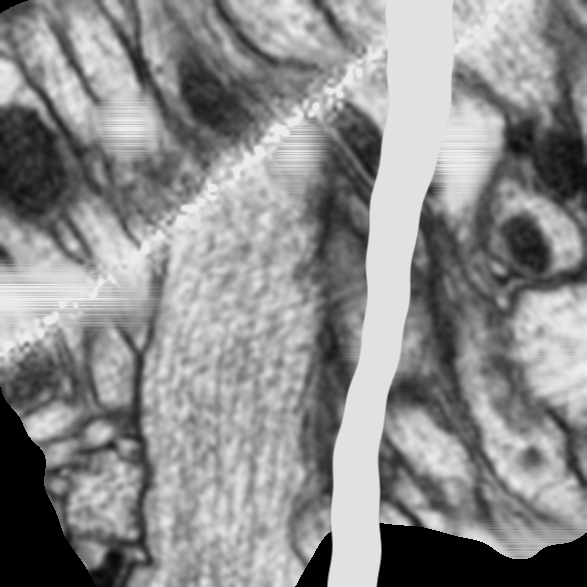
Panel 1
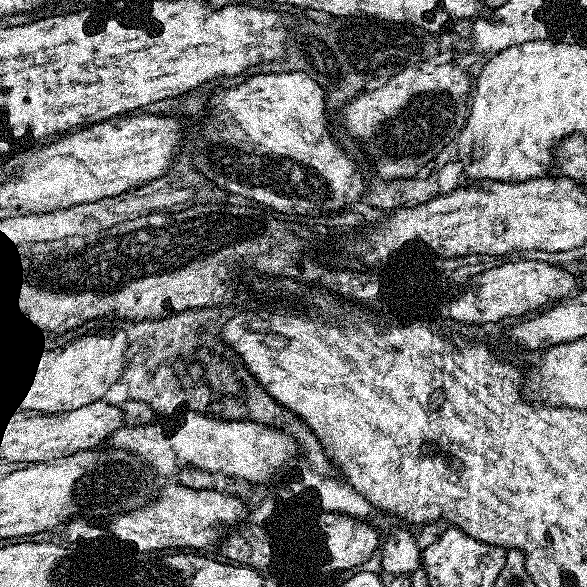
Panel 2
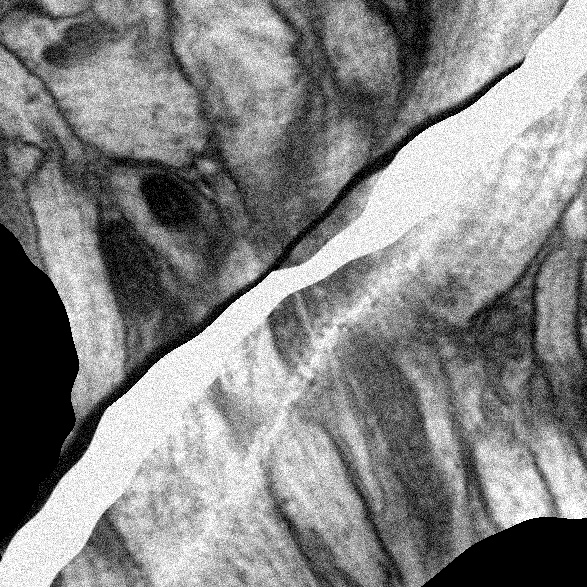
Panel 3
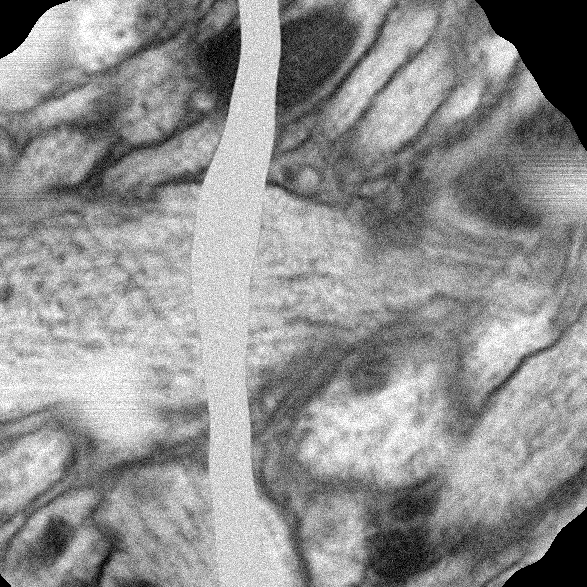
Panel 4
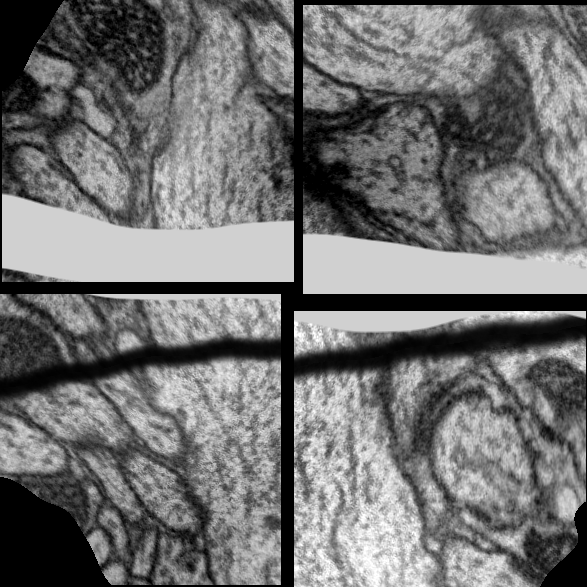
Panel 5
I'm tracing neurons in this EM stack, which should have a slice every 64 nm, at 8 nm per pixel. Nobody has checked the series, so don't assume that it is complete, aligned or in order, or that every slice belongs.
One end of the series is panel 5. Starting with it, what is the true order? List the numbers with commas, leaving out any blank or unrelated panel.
5, 4, 1, 3, 2

